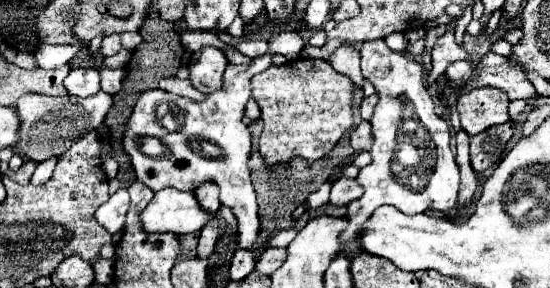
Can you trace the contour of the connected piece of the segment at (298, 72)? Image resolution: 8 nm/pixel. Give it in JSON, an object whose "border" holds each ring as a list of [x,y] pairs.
{"border":[[[297,58],[281,66],[271,64],[271,68],[255,74],[251,80],[251,96],[261,108],[261,120],[265,122],[259,154],[267,166],[287,164],[297,156],[313,162],[329,156],[341,136],[353,128],[353,100],[355,84],[337,74],[327,60]]]}

